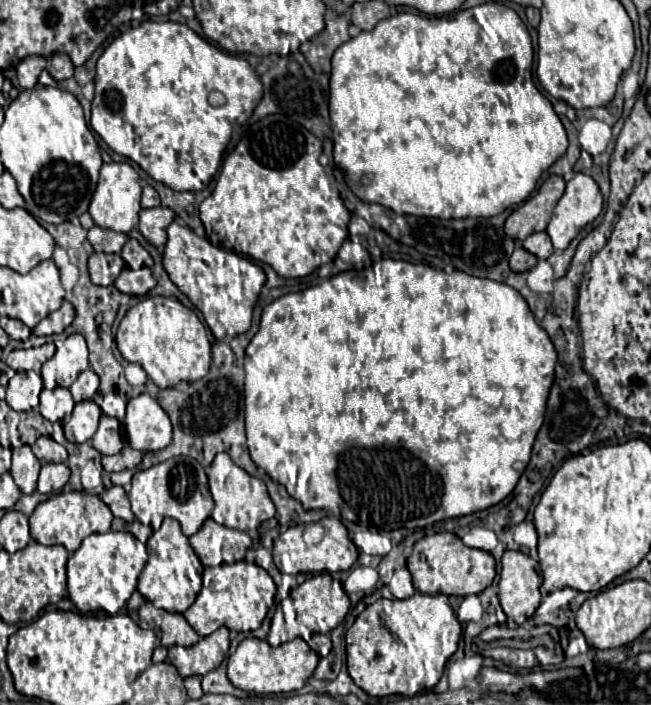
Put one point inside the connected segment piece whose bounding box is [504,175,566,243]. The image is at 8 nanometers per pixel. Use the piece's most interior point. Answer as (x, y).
(533, 215)

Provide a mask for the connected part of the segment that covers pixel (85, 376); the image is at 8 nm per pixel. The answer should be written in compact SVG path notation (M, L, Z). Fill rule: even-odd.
M88 369L78 375L78 379L70 387L70 393L72 393L74 401L80 403L86 399L92 399L94 393L98 391L98 385L100 385L100 379L96 377L96 373L92 373L92 369Z

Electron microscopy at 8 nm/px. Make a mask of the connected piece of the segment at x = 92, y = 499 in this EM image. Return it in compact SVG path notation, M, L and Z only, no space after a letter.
M68 491L52 495L34 509L30 517L30 535L34 541L42 545L64 545L68 553L74 553L84 537L92 533L108 533L110 523L112 523L112 511L98 495L86 491Z

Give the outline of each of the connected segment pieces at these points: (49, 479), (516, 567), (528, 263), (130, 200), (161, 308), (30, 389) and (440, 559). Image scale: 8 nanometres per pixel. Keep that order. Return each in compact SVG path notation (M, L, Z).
M48 463L42 467L38 477L40 493L58 493L70 479L70 467L66 463Z
M506 551L502 557L502 575L498 583L500 605L512 621L522 625L540 605L538 561L522 551Z
M518 247L514 253L512 253L512 257L510 257L510 269L514 271L514 273L524 273L524 271L530 271L534 265L536 265L536 257L532 255L532 253L528 253L526 249L522 249L522 247Z
M106 163L100 169L100 181L92 195L88 213L92 215L94 223L104 229L112 229L118 233L130 233L134 227L138 227L140 195L142 195L140 177L128 163Z
M148 297L130 307L120 321L116 333L116 345L122 357L130 363L138 363L148 377L160 387L168 389L180 381L198 381L210 369L210 341L198 315L184 307L174 297Z
M36 371L16 373L6 387L6 403L14 411L30 411L38 407L38 395L42 391L42 377Z
M436 533L430 537L420 539L414 545L412 555L408 557L408 571L412 575L414 587L422 593L436 595L470 595L484 591L496 575L496 563L494 557L486 551L466 547L460 537L454 533Z

